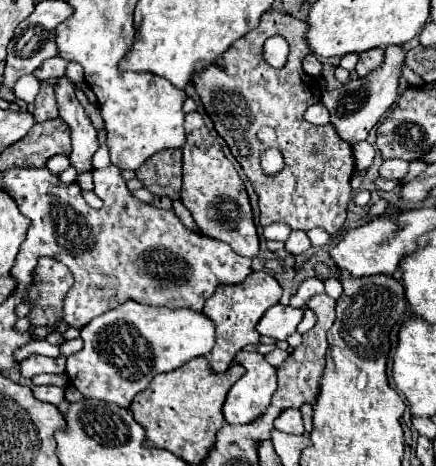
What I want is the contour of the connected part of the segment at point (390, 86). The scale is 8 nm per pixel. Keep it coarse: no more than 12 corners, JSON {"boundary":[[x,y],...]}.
{"boundary":[[406,50],[364,78],[322,90],[340,138],[366,140],[394,104]]}

